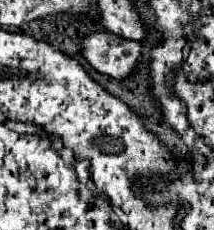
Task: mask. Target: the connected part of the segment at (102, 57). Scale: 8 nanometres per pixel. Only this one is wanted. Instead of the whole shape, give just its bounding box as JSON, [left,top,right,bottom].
[82,32,142,80]

